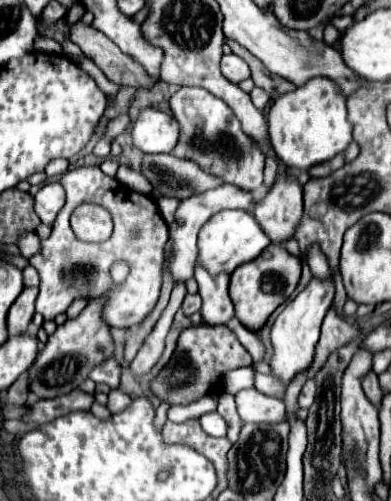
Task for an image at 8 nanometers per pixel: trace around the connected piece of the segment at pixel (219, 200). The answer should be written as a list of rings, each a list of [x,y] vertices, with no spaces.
[[[222,185],[218,189],[210,189],[206,193],[200,195],[192,195],[190,199],[184,199],[176,211],[176,219],[170,225],[170,237],[174,241],[174,255],[168,261],[168,269],[174,277],[174,281],[186,281],[194,277],[194,267],[196,267],[196,255],[198,255],[198,247],[196,247],[196,239],[198,239],[198,231],[200,227],[218,211],[222,209],[244,209],[250,211],[254,205],[254,197],[248,191],[236,189],[234,185]]]

